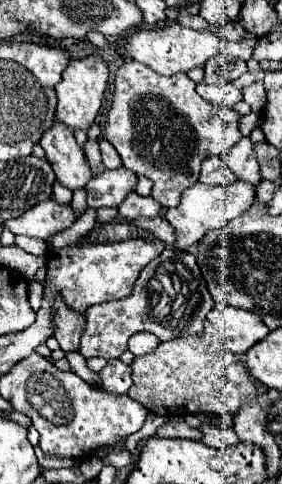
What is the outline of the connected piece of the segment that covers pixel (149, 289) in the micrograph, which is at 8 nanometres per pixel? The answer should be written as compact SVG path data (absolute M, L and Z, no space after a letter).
M166 247L154 261L150 261L134 283L128 297L118 301L108 301L102 305L92 305L86 309L86 331L80 341L80 353L90 357L118 359L126 351L130 335L136 331L154 333L160 341L168 341L182 335L196 335L202 331L202 321L206 313L214 307L214 297L210 295L206 281L198 269L196 257L192 253L178 253L174 247Z

